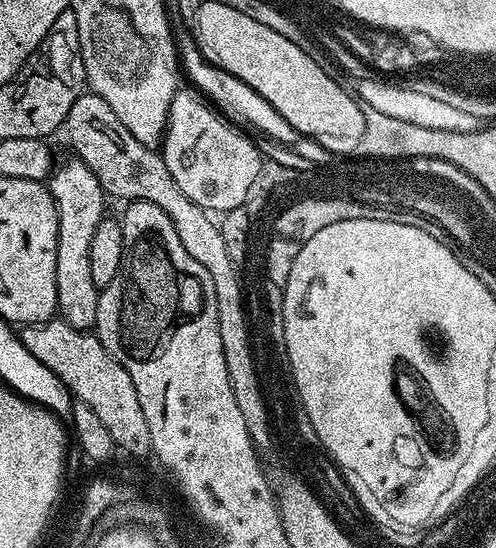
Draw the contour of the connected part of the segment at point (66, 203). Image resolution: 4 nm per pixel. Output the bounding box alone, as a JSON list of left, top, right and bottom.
[47,159,107,330]

